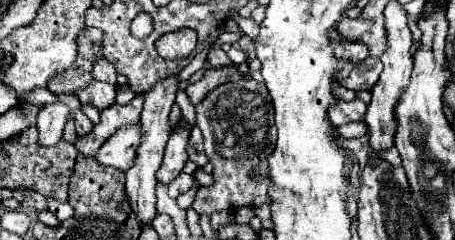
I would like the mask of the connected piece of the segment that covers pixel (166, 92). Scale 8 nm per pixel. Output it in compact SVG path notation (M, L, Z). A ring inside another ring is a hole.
M169 77L169 79L163 79L159 81L159 85L155 85L147 95L145 95L145 105L143 105L143 113L141 113L141 121L139 121L139 127L141 127L141 143L137 147L137 155L135 155L135 163L133 167L127 171L127 185L125 185L125 191L127 191L127 199L131 203L131 209L137 213L139 221L141 223L151 223L153 217L157 215L155 211L155 173L163 161L163 149L169 141L169 135L171 135L171 127L169 127L169 111L171 111L171 105L175 101L175 93L177 93L177 77Z

